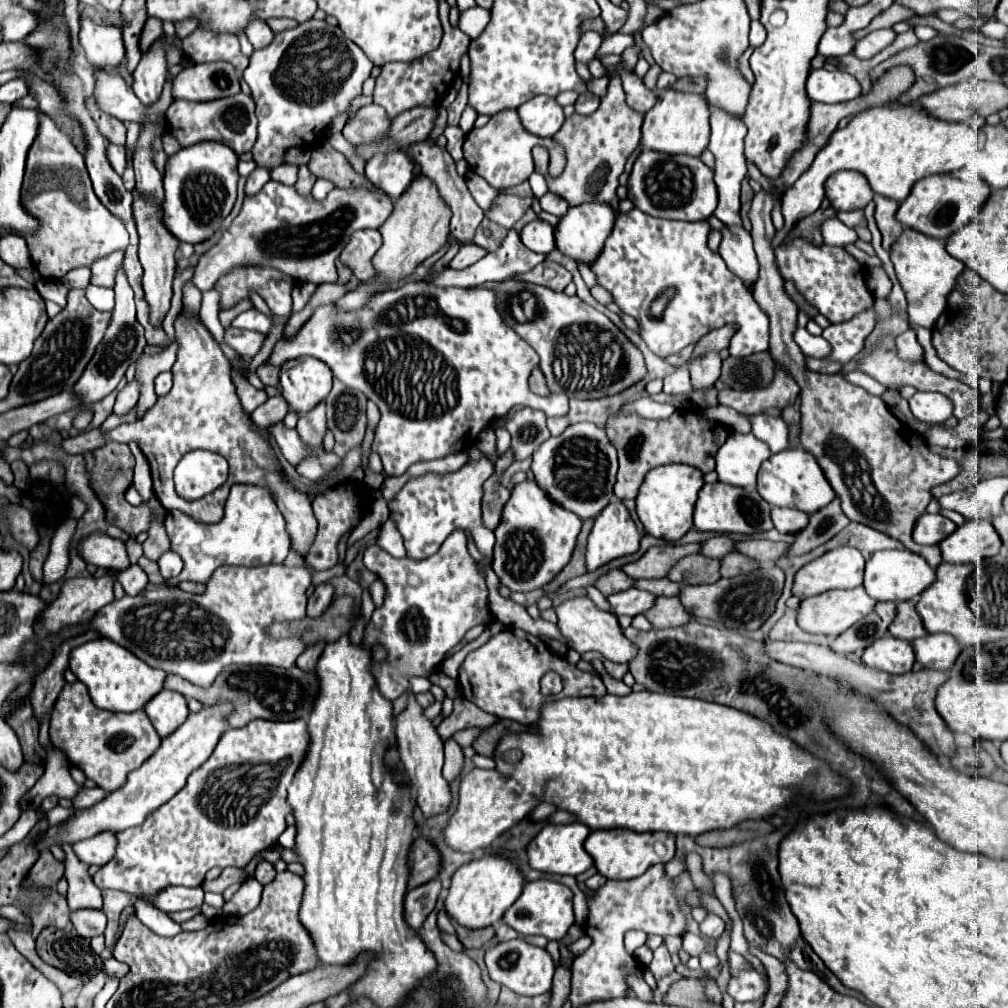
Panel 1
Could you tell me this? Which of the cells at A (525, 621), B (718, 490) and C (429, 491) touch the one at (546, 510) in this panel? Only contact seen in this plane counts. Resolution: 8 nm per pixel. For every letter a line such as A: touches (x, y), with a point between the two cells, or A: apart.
A: touches (494, 572)
B: apart
C: touches (493, 546)

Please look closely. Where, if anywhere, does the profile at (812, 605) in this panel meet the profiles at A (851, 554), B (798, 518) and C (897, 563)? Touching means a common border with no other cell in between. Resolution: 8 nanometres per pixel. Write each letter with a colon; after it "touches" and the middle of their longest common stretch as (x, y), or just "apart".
A: touches (832, 589)
B: apart
C: touches (867, 594)

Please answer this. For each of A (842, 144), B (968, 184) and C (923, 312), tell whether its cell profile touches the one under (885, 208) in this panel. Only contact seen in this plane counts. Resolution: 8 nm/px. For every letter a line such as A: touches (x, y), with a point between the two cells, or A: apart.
A: touches (888, 197)
B: touches (897, 218)
C: touches (896, 239)

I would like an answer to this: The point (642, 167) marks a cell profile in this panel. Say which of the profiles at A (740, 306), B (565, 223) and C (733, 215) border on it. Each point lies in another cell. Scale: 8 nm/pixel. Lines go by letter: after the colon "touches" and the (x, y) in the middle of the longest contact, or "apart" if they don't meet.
A: touches (667, 218)
B: apart
C: touches (717, 191)

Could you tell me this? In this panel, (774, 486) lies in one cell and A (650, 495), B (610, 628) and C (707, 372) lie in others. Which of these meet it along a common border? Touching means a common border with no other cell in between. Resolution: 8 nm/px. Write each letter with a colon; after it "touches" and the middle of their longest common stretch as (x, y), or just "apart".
A: apart
B: apart
C: apart

